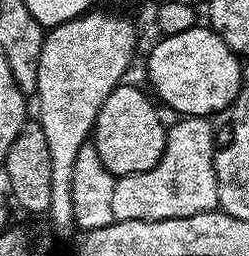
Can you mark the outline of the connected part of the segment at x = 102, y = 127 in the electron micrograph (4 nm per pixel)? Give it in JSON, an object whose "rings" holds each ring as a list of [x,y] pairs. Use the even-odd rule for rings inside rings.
{"rings":[[[119,84],[115,91],[111,91],[111,95],[107,95],[107,103],[103,103],[91,134],[91,143],[99,151],[103,167],[107,167],[114,178],[151,171],[165,150],[167,125],[161,122],[157,114],[158,106],[148,92],[145,94],[143,90],[129,84]]]}

